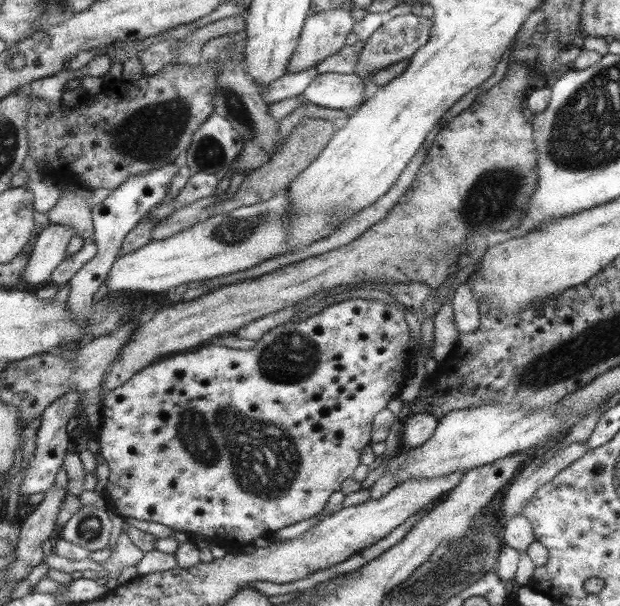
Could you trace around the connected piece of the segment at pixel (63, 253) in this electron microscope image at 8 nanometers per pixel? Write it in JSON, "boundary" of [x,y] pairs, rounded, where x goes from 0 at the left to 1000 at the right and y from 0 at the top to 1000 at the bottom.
{"boundary":[[[82,370],[61,391],[37,462],[50,470],[82,462],[82,454],[111,422],[115,396],[124,388],[116,375]]]}

